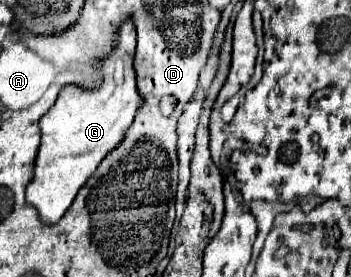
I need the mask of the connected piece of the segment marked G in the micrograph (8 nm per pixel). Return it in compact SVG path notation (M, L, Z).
M126 21L118 33L118 45L104 59L102 73L104 81L100 89L80 89L76 85L64 87L58 97L58 103L44 115L40 121L42 143L36 157L34 179L26 189L26 201L34 205L44 223L56 223L66 209L72 205L76 193L82 183L96 171L100 159L120 143L128 125L142 103L136 91L136 75L134 75L134 49L136 49L136 31L132 21Z

